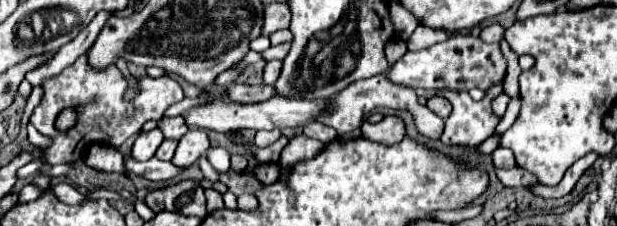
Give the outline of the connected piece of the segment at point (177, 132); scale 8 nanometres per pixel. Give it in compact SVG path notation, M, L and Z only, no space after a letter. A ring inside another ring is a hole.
M182 116L162 118L162 120L158 122L158 128L162 130L164 138L172 138L172 140L180 140L180 138L188 132L188 128L186 128L186 124L184 124Z

